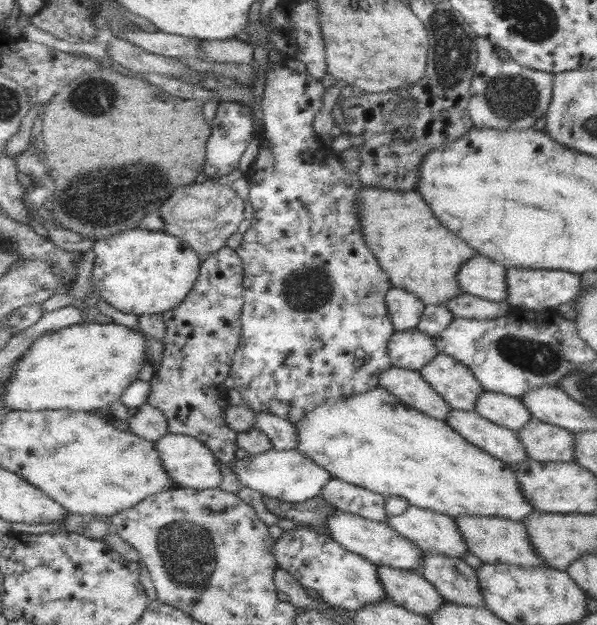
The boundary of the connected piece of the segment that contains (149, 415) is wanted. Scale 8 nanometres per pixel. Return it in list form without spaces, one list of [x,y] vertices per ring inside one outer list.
[[[149,404],[138,408],[128,423],[132,432],[153,442],[158,441],[160,437],[164,437],[170,432],[168,417],[160,409]]]

